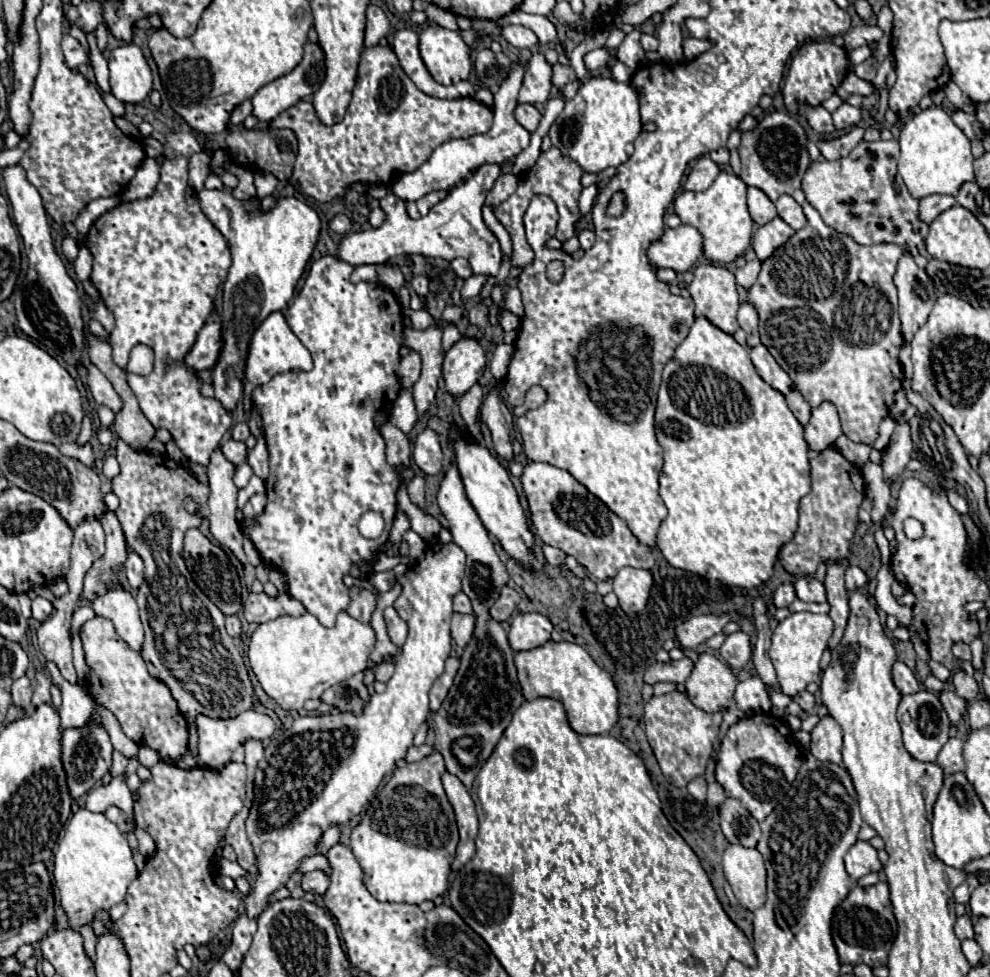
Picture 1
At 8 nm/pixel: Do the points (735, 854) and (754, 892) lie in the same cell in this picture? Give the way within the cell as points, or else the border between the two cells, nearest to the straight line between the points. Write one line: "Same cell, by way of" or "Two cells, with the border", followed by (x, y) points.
Same cell, by way of (737, 871)

